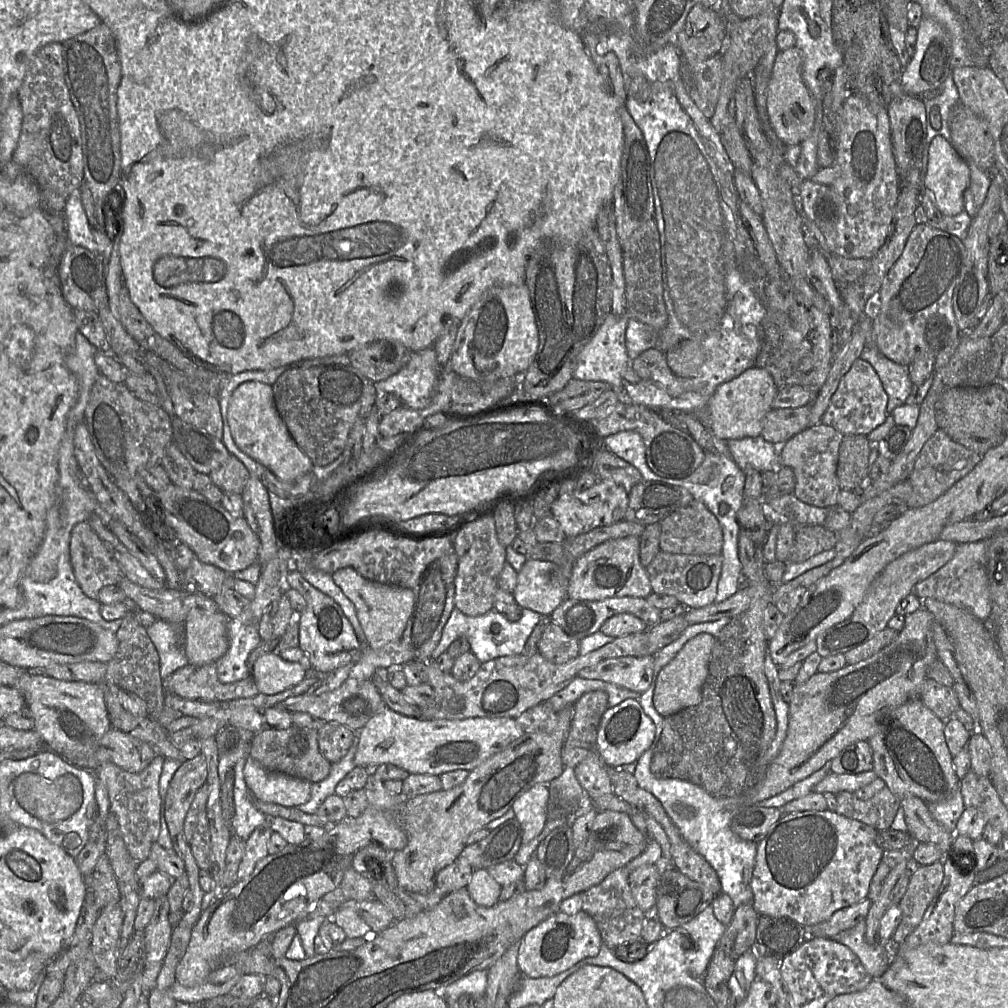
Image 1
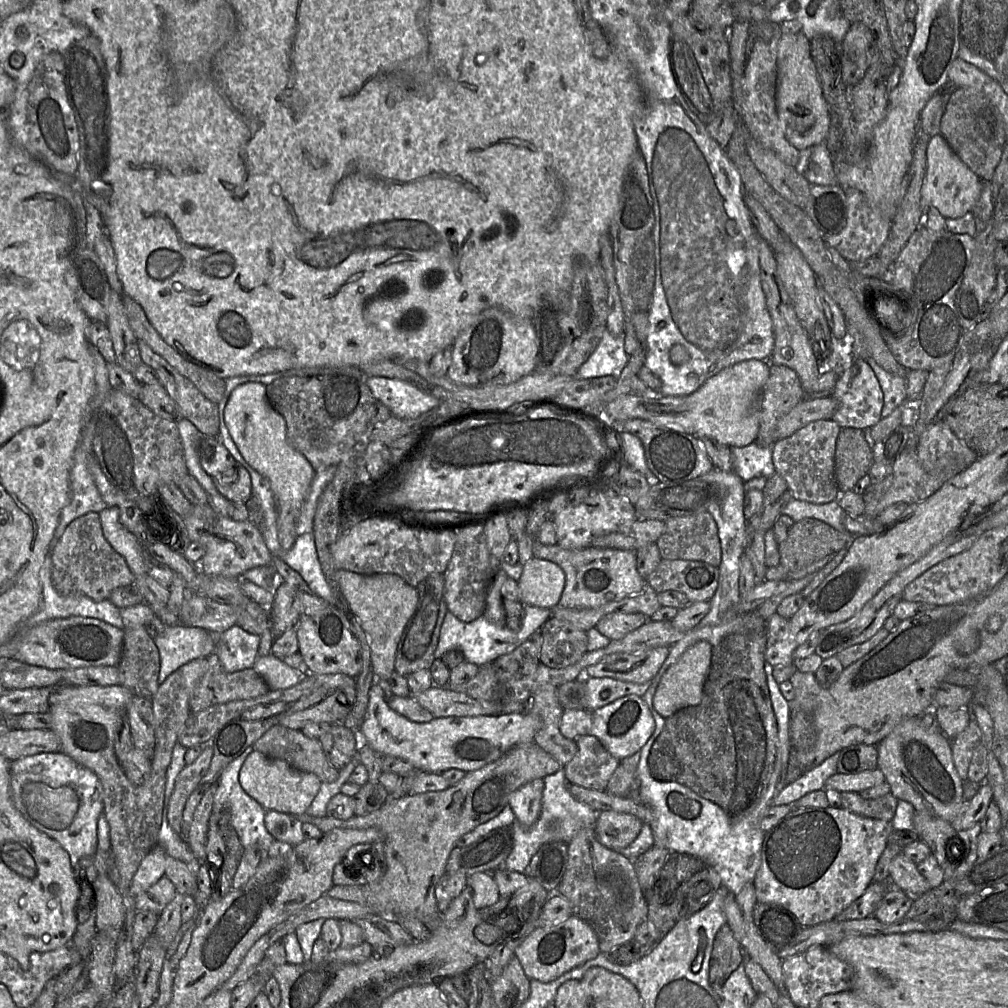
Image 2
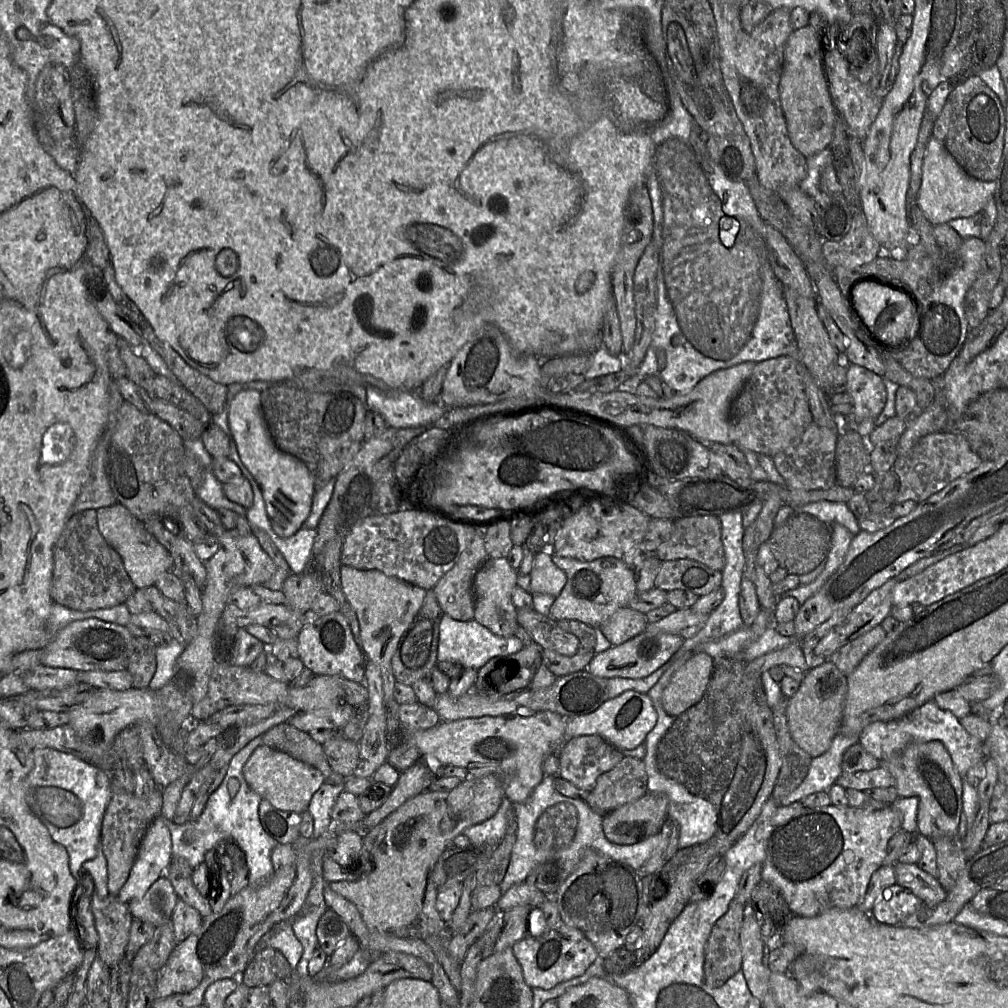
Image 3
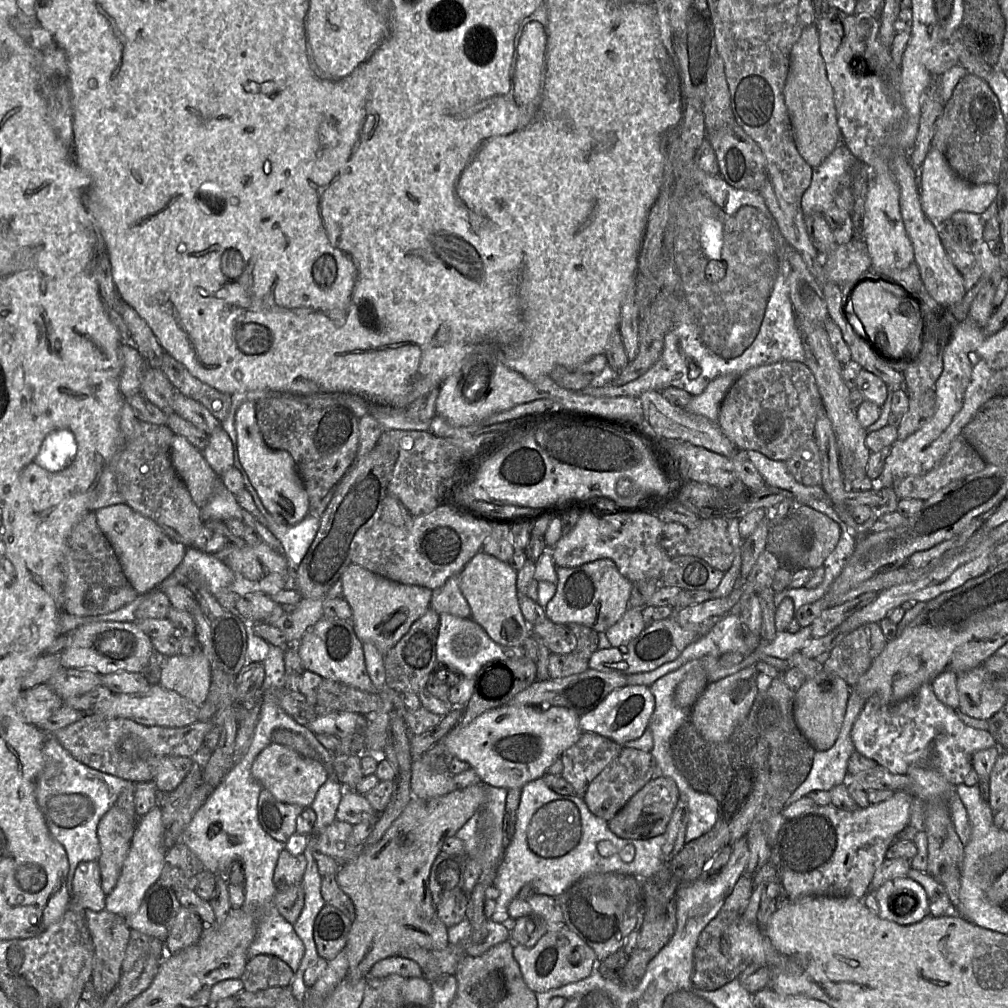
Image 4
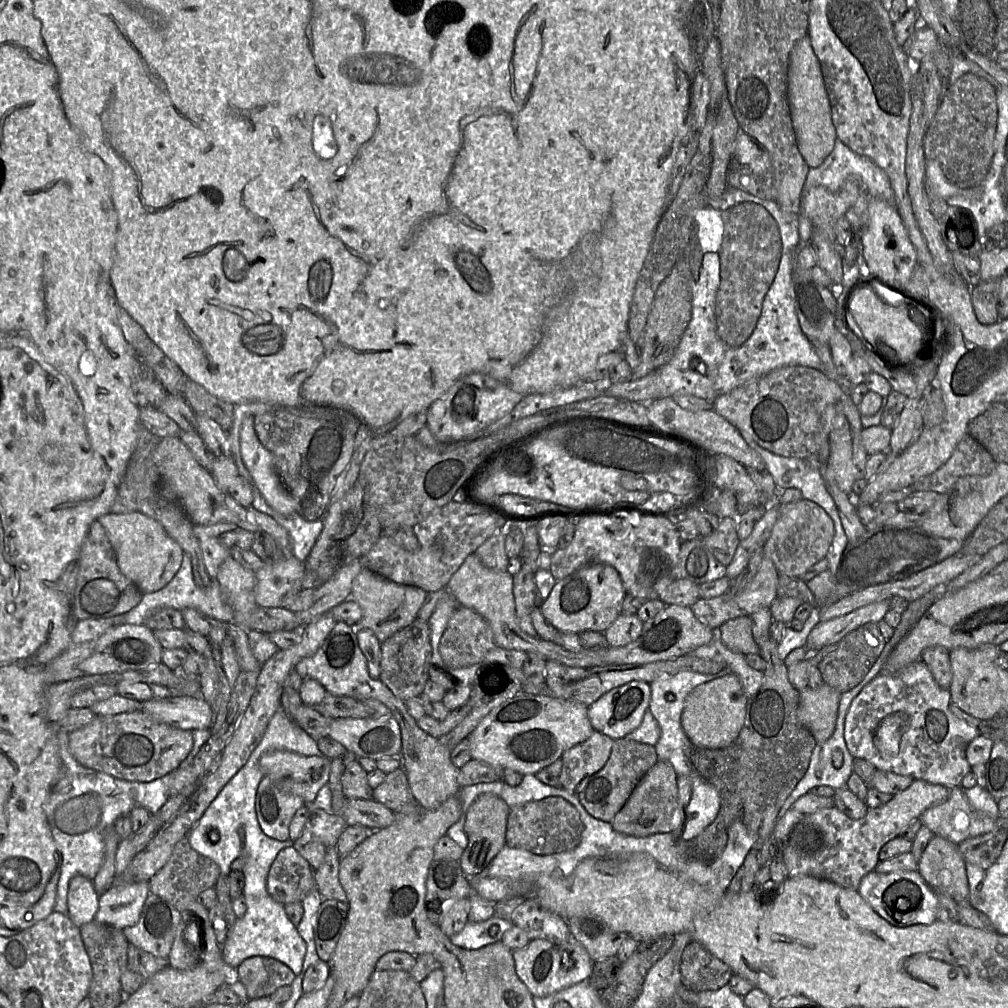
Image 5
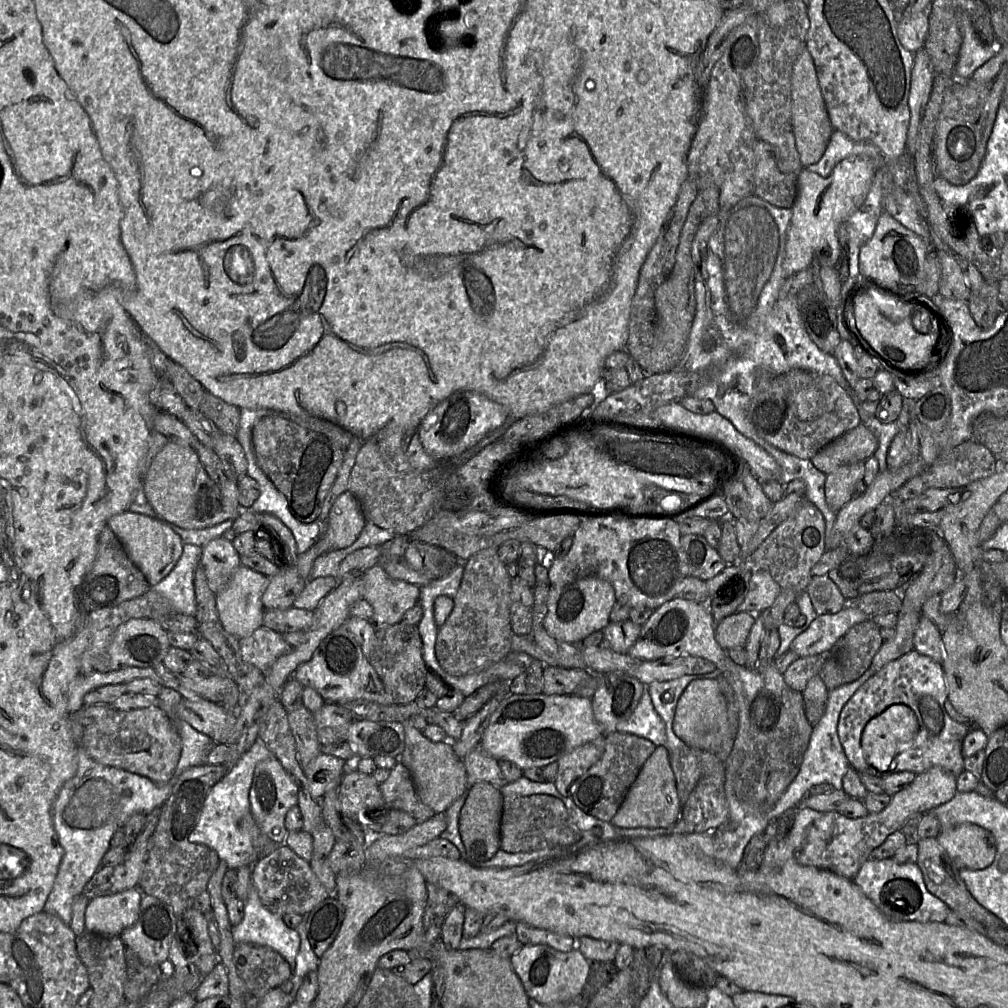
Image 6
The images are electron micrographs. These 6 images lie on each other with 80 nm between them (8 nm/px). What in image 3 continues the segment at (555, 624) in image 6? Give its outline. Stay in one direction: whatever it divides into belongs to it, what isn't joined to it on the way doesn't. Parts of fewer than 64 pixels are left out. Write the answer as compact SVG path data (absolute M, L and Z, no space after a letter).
M552 553L552 560L567 577L564 588L550 608L549 617L555 621L573 619L600 628L618 609L627 607L637 593L633 569L618 558L607 556L580 561Z

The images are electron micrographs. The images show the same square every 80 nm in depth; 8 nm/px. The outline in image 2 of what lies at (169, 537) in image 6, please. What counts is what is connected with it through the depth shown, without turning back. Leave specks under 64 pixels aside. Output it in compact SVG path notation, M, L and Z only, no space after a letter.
M116 507L105 508L99 512L102 534L108 543L121 554L134 576L148 574L144 548L138 538L120 522Z

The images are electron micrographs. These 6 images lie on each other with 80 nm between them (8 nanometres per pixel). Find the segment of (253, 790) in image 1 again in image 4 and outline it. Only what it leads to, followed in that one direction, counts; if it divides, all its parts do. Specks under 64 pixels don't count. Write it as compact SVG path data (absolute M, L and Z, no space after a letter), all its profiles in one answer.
M271 743L255 758L252 776L277 800L307 808L314 801L319 788L330 778L325 766L315 759L302 756L292 748Z

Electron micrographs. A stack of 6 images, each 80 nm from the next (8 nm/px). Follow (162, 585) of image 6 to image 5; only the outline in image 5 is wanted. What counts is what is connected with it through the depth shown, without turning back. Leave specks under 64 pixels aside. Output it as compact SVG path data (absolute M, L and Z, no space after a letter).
M187 552L183 553L183 559L178 571L165 586L157 591L143 594L140 602L134 608L113 617L123 621L123 624L142 624L151 612L163 607L170 607L179 611L185 608L194 608L208 617L224 622L233 622L234 617L233 609L222 598L217 578L211 580L207 587L196 585L193 578L191 557Z

